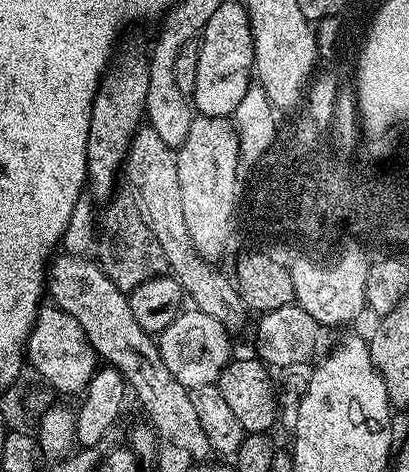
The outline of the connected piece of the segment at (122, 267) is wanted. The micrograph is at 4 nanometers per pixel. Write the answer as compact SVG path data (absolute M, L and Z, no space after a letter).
M119 196L109 199L101 207L97 219L96 261L102 271L116 284L116 288L124 291L135 290L144 280L152 280L168 271L168 260L164 260L164 248L160 248L160 240L152 236L152 228L144 224L138 207L133 201L126 202Z

